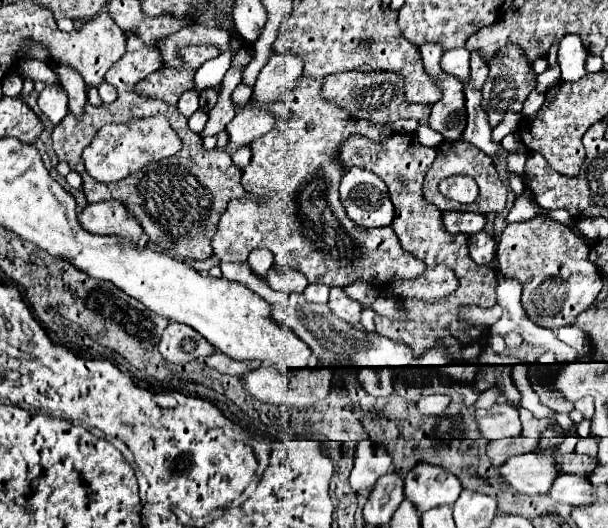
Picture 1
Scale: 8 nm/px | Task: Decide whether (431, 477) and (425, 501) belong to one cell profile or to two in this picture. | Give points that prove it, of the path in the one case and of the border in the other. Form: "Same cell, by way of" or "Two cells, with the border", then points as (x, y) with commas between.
Same cell, by way of (427, 501)

